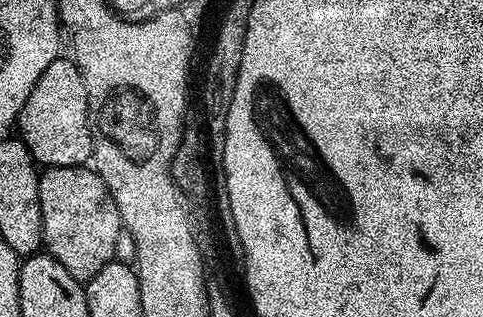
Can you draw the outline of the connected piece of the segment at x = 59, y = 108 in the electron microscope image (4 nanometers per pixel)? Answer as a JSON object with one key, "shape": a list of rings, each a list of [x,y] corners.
{"shape":[[[59,58],[36,78],[36,86],[32,86],[32,94],[28,94],[28,102],[18,115],[17,135],[28,146],[35,161],[46,168],[77,168],[91,163],[94,155],[94,139],[90,133],[90,115],[88,114],[88,94],[84,90],[84,78],[74,65],[73,59]]]}

